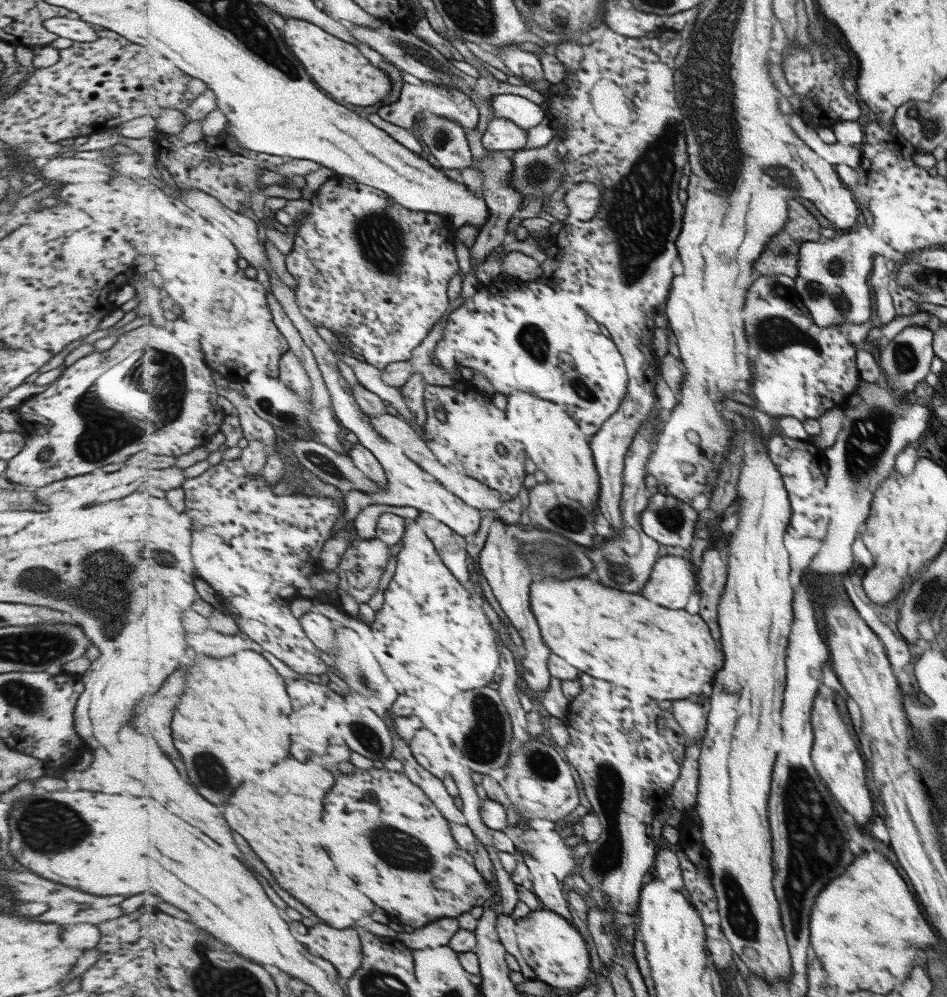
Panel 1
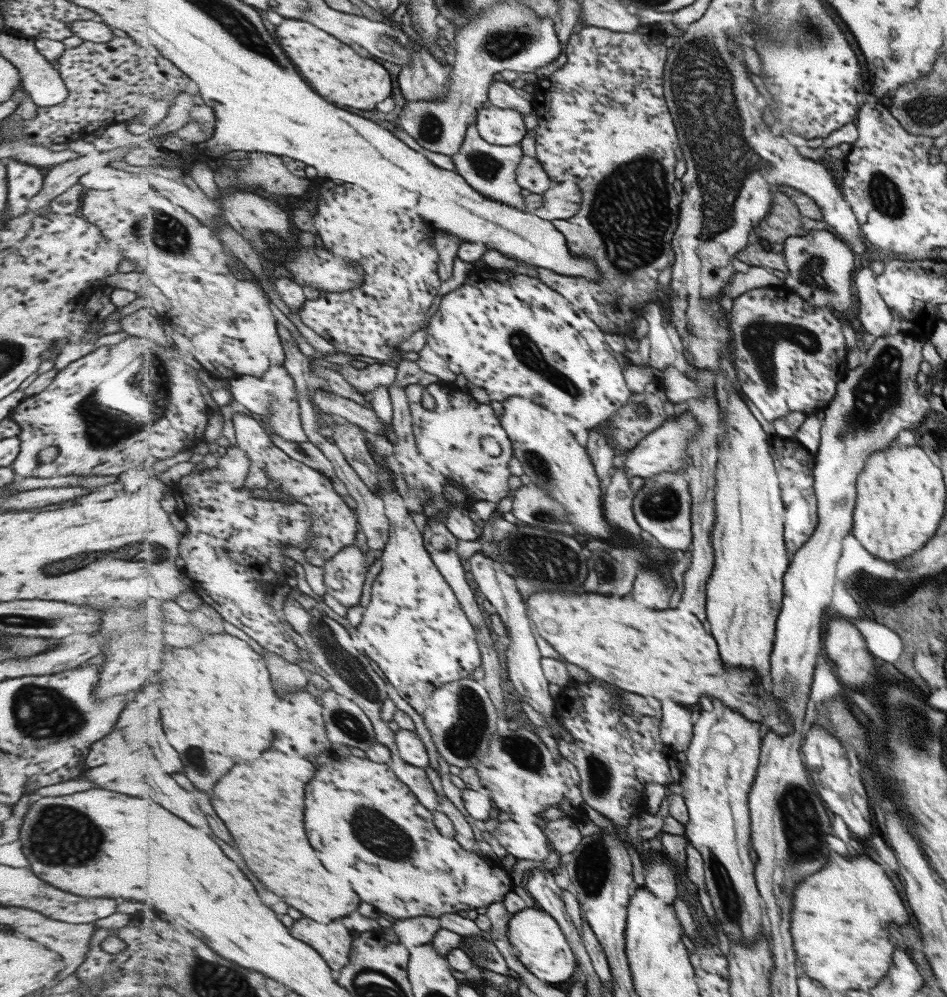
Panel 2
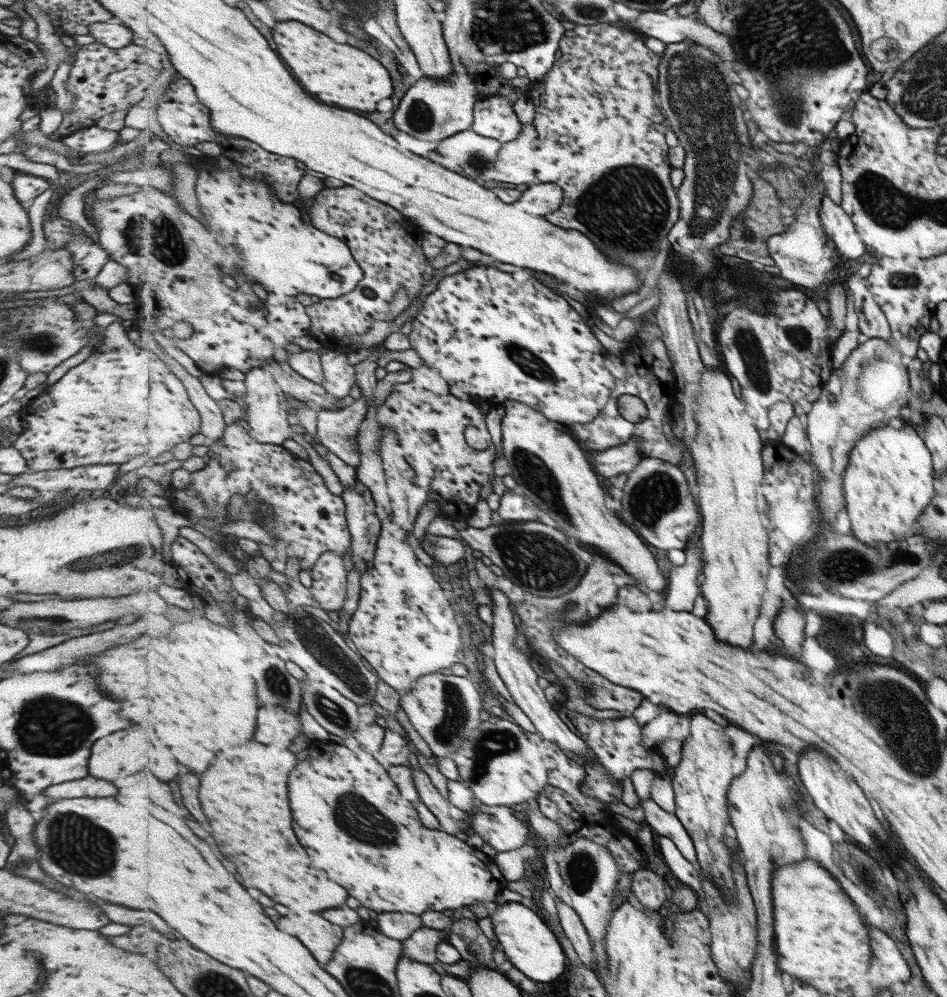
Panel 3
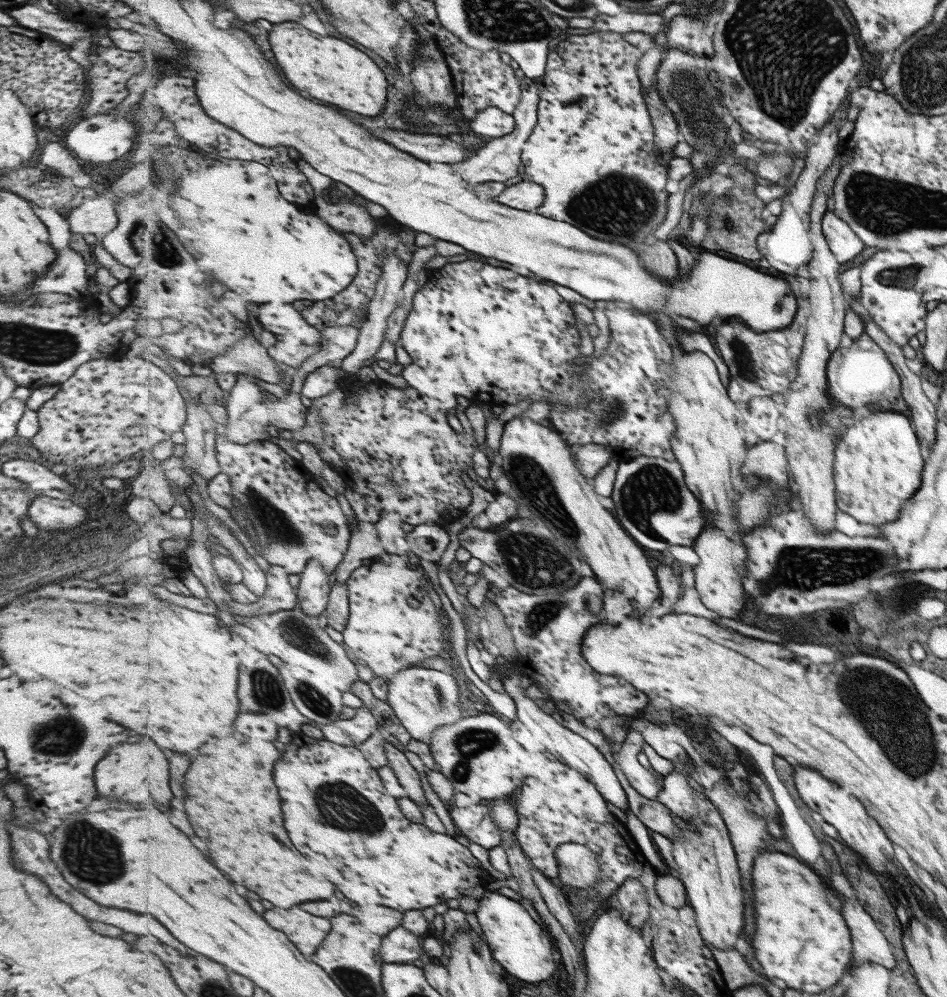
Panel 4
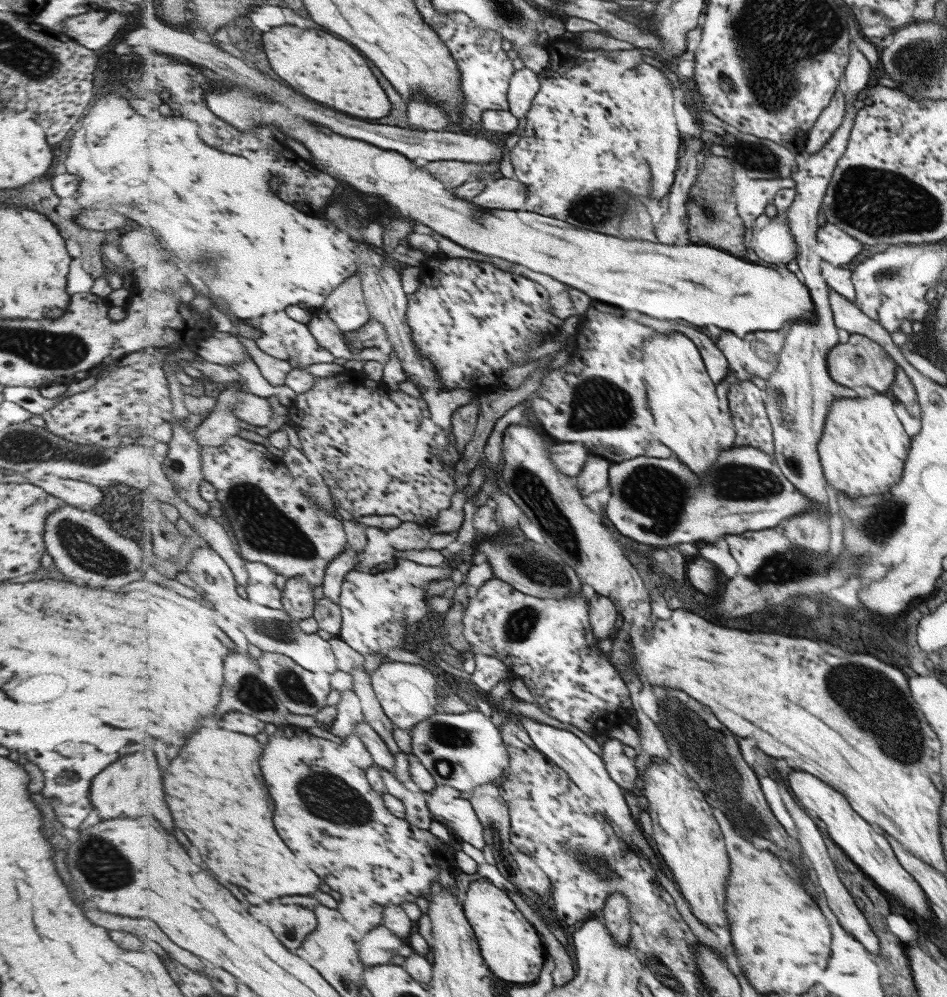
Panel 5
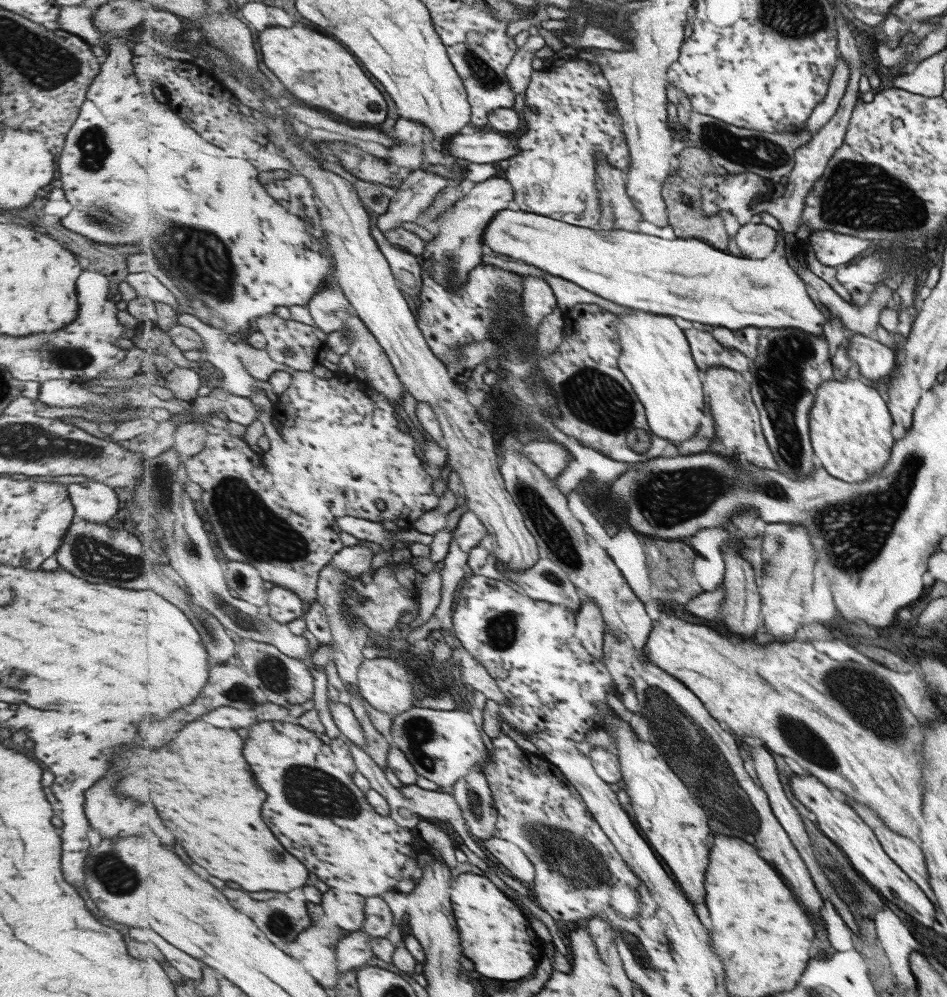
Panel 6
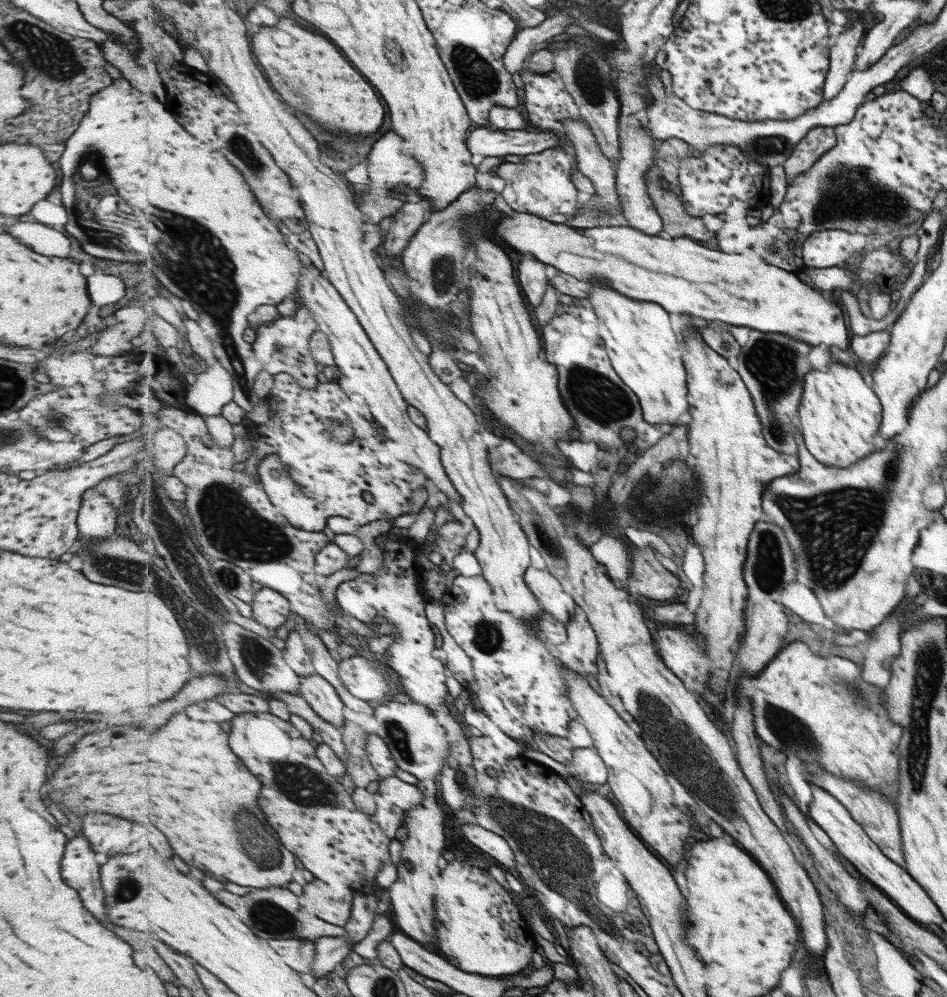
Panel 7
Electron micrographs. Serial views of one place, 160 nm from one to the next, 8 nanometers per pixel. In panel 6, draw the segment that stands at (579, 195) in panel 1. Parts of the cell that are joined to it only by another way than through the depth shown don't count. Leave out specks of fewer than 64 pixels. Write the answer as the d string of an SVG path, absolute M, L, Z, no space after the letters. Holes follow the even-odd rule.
M491 177L487 182L474 186L463 200L459 200L452 209L441 214L436 220L438 235L427 242L424 254L418 255L424 279L433 279L439 282L439 286L445 286L450 290L463 288L463 284L467 284L470 279L473 268L483 264L485 230L489 228L495 214L509 208L513 200L515 200L515 190L511 182L505 178Z

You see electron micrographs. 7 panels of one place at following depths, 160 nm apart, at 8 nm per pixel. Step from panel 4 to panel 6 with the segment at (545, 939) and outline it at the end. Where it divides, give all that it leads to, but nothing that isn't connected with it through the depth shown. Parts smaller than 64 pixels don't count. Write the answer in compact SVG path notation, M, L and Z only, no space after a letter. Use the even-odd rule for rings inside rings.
M461 874L451 888L455 916L463 936L465 954L475 962L483 976L493 980L521 980L531 976L543 958L543 940L531 928L521 908L507 898L495 884L475 874Z

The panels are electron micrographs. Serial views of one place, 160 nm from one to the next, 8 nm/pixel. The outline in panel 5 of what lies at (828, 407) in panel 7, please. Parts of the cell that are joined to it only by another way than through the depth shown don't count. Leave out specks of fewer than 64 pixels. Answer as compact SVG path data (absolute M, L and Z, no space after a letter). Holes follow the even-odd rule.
M877 393L871 397L857 397L857 398L839 398L835 399L835 404L831 403L831 416L827 416L827 432L823 433L823 444L819 445L819 456L823 456L823 472L827 472L827 482L828 486L832 491L842 492L845 496L853 496L857 498L858 496L873 496L875 494L883 494L890 490L894 484L899 482L902 478L902 470L905 466L907 455L910 452L909 446L909 436L903 432L895 412L893 412L893 402L889 398L885 398L883 393Z

